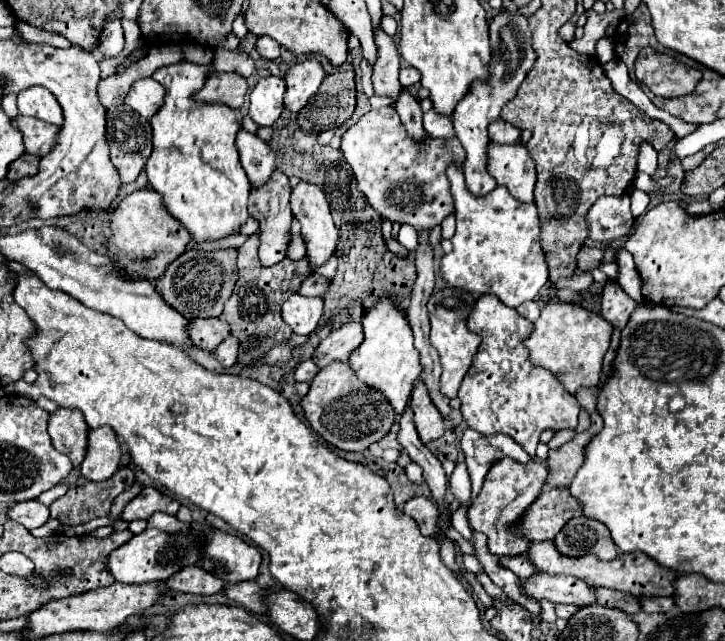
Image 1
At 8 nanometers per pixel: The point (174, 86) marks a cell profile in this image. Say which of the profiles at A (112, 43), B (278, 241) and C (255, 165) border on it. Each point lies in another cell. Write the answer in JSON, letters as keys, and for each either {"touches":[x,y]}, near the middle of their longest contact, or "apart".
{"A":"apart","B":{"touches":[246,203]},"C":{"touches":[240,161]}}

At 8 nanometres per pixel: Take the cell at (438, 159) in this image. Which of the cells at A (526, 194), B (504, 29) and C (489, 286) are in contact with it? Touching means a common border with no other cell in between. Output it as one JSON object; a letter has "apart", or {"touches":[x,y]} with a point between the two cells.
{"A":"apart","B":{"touches":[463,149]},"C":{"touches":[450,184]}}

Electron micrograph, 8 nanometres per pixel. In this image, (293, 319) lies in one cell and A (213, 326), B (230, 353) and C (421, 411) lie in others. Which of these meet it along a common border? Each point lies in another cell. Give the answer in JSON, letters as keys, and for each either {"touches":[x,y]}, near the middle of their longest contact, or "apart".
{"A":"apart","B":"apart","C":"apart"}

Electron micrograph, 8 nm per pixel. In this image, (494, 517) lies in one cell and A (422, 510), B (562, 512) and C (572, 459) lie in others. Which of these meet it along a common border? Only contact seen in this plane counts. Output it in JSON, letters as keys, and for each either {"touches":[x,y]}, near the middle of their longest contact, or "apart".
{"A":"apart","B":{"touches":[522,517]},"C":{"touches":[547,474]}}

